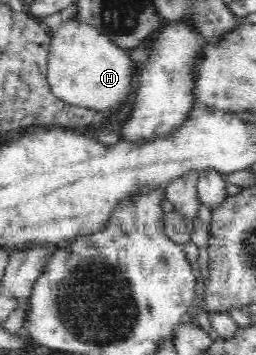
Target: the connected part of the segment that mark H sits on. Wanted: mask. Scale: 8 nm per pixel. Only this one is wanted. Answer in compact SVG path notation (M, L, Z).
M70 19L64 27L52 33L52 47L48 44L47 80L51 92L62 101L70 105L77 105L83 109L93 109L96 112L126 110L126 103L131 101L131 91L134 85L135 63L130 59L126 49L118 47L112 40L103 35L92 24L82 19Z

